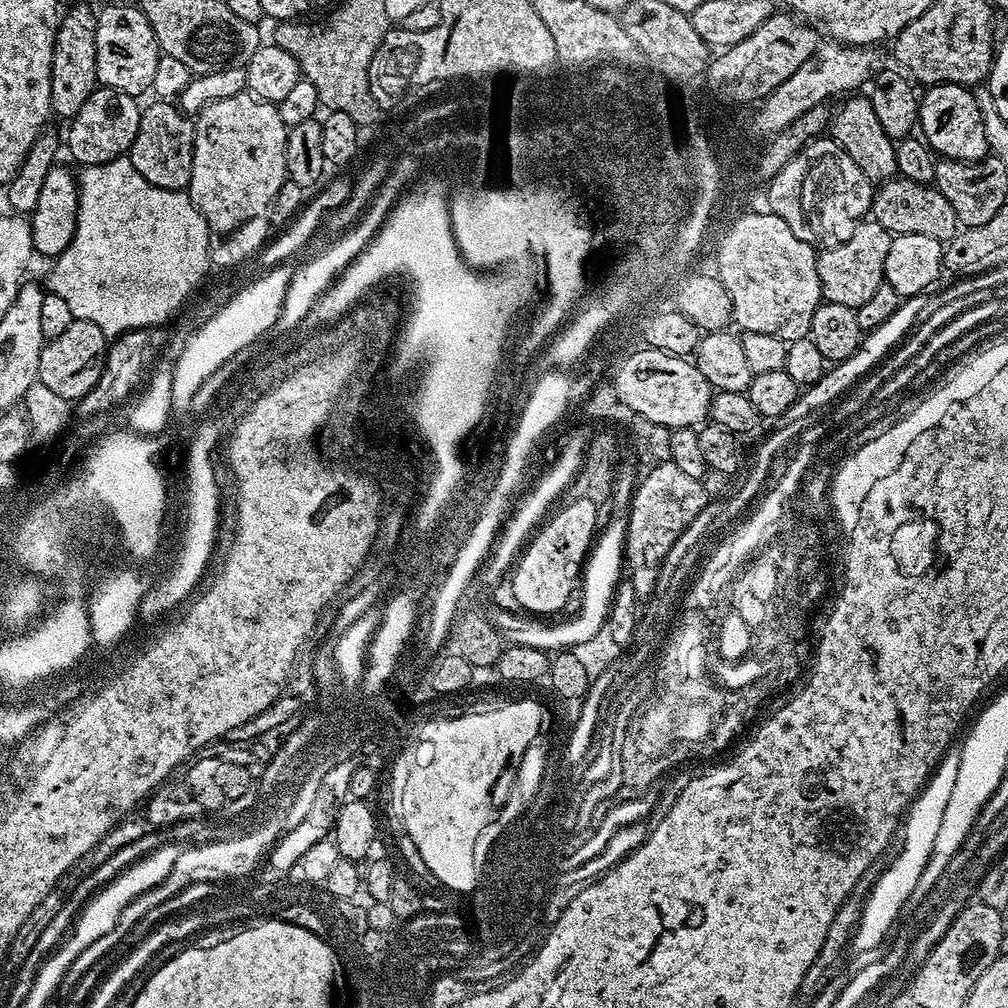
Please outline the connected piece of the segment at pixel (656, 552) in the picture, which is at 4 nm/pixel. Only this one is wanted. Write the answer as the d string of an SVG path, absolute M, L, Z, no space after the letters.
M655 463L649 471L640 495L633 499L628 509L628 529L624 535L624 554L626 557L626 574L634 575L637 592L648 592L655 589L659 570L670 546L678 542L678 537L698 514L710 502L704 489L703 480L690 478L678 466L669 463Z

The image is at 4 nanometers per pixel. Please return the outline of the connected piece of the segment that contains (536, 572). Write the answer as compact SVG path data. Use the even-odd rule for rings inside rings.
M574 500L565 505L556 517L552 516L527 541L511 573L512 596L528 611L525 613L560 612L567 606L572 591L574 593L577 591L586 557L593 547L594 537L598 532L598 524L596 528L598 505L589 500Z

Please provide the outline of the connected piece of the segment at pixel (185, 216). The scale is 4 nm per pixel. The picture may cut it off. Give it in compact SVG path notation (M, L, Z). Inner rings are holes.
M127 155L120 156L114 161L104 162L101 165L81 167L78 172L78 183L77 224L73 240L66 246L63 253L55 257L53 264L56 265L53 266L52 273L48 276L47 291L58 294L58 298L63 298L73 308L73 320L94 322L94 326L98 326L98 330L102 330L104 335L109 338L121 336L124 332L131 332L134 328L151 328L171 321L185 305L188 298L201 287L204 280L202 278L207 274L208 268L210 269L208 227L206 226L206 218L197 210L196 203L188 197L187 191L175 192L146 182L146 178L142 178L142 174L138 174L138 170L134 170L132 161Z

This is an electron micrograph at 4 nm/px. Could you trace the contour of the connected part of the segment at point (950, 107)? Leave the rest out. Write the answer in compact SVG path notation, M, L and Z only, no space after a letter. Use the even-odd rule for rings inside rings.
M933 84L919 97L918 128L928 148L946 160L983 160L989 155L983 114L979 112L973 89L963 84Z

